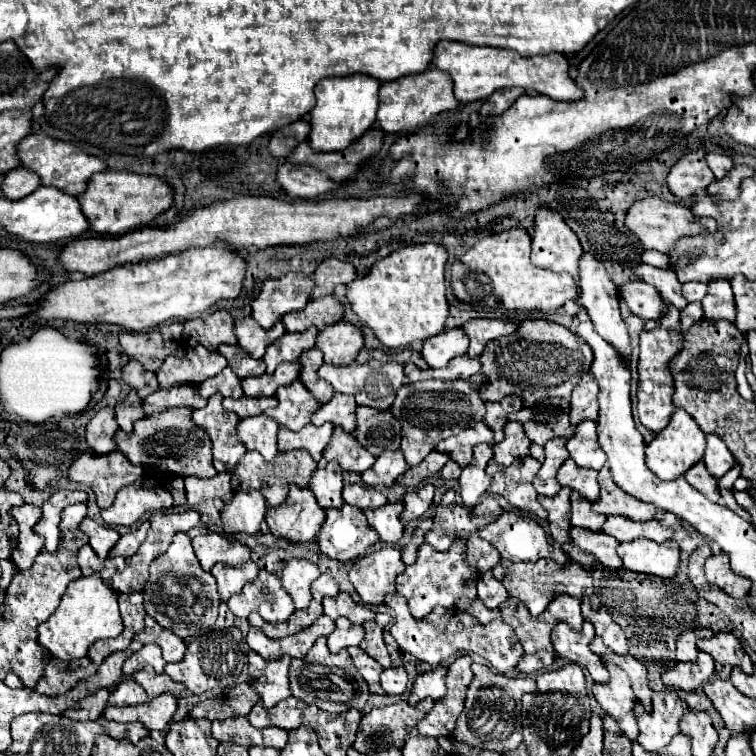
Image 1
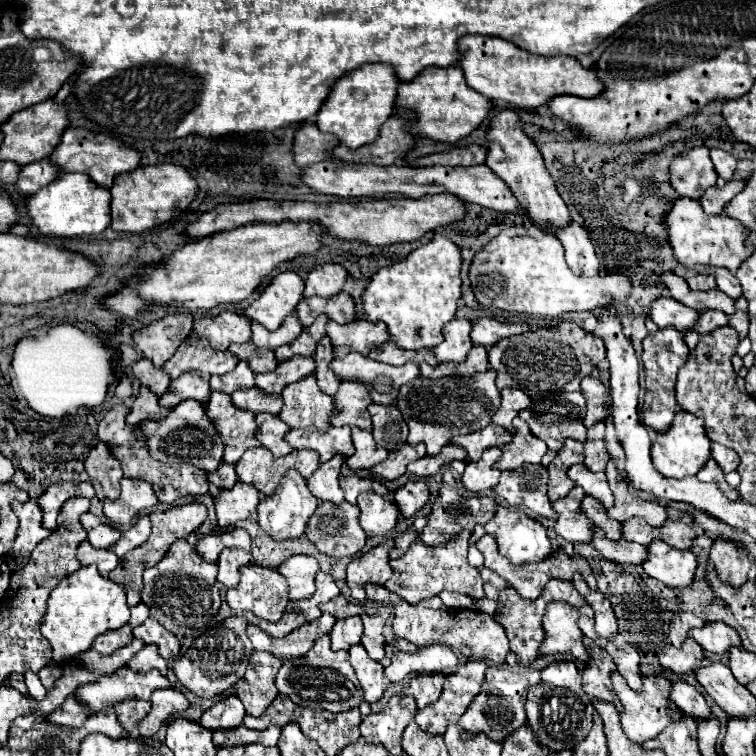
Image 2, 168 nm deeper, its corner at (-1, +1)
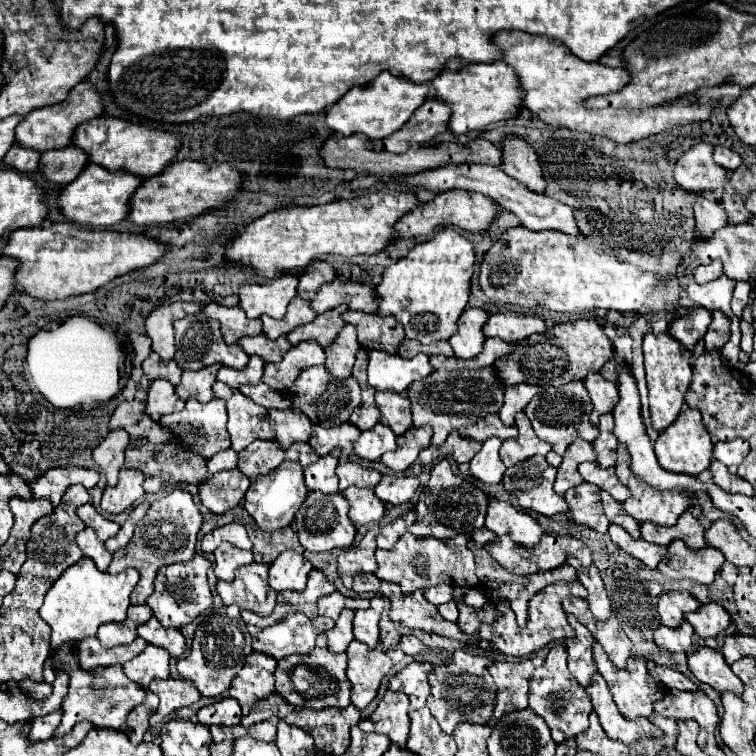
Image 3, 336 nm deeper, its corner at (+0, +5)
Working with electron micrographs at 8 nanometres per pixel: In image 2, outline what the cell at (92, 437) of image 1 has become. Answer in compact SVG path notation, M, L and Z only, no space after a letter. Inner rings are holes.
M120 404L114 406L98 424L98 438L106 444L112 446L112 454L120 460L120 466L124 470L126 478L140 478L152 484L156 496L160 502L166 504L176 504L180 500L186 498L194 498L198 494L206 494L208 492L208 478L202 472L202 468L194 468L194 466L166 466L156 462L154 458L150 458L150 450L148 450L148 442L144 438L144 434L140 430L136 430L134 426L126 424L126 416L128 416L128 406Z

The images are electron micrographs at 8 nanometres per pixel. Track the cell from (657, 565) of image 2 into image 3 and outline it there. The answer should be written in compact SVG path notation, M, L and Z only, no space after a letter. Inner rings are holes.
M673 540L667 546L667 560L657 570L673 580L687 578L699 584L711 584L723 562L723 554L711 546L691 550L681 540Z

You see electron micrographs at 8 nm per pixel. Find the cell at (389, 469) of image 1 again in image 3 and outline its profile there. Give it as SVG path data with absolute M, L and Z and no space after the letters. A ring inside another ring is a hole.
M431 426L409 428L403 436L397 438L397 450L381 456L381 464L387 466L393 474L405 472L417 460L419 452L431 444L431 434Z

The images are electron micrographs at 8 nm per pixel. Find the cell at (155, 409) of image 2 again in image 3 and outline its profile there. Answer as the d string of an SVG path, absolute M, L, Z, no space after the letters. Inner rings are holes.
M153 380L147 392L145 400L145 412L157 420L163 414L171 414L175 410L181 410L185 402L175 394L175 386L167 380Z

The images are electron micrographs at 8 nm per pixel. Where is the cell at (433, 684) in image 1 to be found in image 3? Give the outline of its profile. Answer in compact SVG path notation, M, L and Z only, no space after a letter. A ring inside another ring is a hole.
M413 662L409 664L407 668L403 668L399 674L395 674L389 682L389 688L391 690L401 690L409 696L411 700L411 708L417 710L421 706L425 706L427 702L427 696L431 692L431 686L429 686L429 666L427 664L421 664L421 662Z

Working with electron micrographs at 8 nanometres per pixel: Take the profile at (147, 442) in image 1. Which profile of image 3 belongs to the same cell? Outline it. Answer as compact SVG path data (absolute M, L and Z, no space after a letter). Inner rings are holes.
M195 398L187 400L185 402L185 408L181 412L173 412L173 414L167 414L167 416L161 416L159 418L159 424L167 430L175 430L177 428L177 438L179 438L179 446L183 450L191 450L203 458L211 458L213 454L221 452L221 450L227 450L231 446L229 442L229 434L227 434L227 412L225 412L225 404L223 400L217 400L213 398L211 402L199 402Z

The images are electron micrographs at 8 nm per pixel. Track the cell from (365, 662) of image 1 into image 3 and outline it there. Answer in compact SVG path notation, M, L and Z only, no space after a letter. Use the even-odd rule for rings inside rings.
M353 640L347 648L347 678L351 680L351 702L363 710L377 696L383 676L393 668L387 654Z

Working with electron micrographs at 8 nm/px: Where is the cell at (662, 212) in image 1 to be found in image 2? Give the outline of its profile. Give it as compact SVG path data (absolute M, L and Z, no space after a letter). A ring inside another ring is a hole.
M680 198L674 202L672 210L666 216L666 226L676 260L688 268L712 266L712 268L728 268L732 274L736 274L740 264L754 252L754 246L746 244L748 230L738 220L730 216L708 216L702 212L700 202L690 198Z

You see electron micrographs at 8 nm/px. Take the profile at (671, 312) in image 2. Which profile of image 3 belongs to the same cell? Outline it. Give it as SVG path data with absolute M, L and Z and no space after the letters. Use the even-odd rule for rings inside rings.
M693 306L691 316L679 316L679 320L673 320L669 324L669 334L675 336L675 340L679 340L683 348L693 350L697 340L705 336L709 322L711 322L711 312Z

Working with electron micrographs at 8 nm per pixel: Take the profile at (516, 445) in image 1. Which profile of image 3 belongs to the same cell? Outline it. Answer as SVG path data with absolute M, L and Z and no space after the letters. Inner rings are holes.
M519 412L515 416L515 426L519 430L519 436L505 440L503 446L501 446L501 452L499 452L505 466L513 466L513 464L517 464L525 458L535 456L535 454L547 456L551 446L545 440L537 438L537 434L531 428L531 422L527 420L527 416L523 412Z

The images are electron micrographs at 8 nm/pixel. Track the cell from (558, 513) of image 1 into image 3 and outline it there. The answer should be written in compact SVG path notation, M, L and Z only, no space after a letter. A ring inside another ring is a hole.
M579 484L565 492L565 502L569 506L569 522L589 526L597 532L607 532L609 520L603 514L603 506L599 500L599 488L593 484Z

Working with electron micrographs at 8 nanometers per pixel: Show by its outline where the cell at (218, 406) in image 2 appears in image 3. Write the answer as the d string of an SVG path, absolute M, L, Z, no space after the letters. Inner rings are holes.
M217 382L213 386L213 392L215 398L227 402L227 430L231 436L231 448L235 452L241 452L257 438L273 440L273 432L267 420L267 408L255 404L253 400L247 400L247 396L243 396L239 390L229 388L223 382Z

